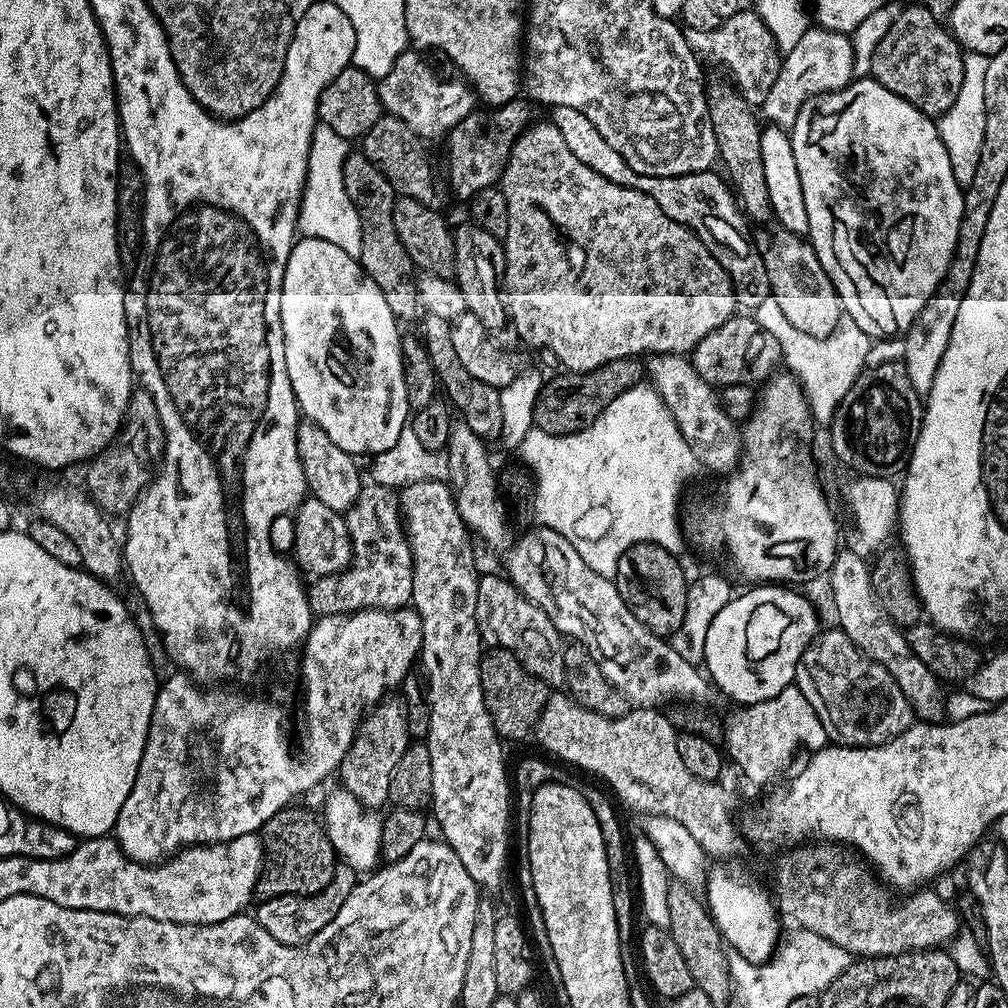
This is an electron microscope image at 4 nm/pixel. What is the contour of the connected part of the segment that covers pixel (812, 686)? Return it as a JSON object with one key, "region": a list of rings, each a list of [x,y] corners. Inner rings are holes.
{"region":[[[839,630],[833,632],[821,631],[816,639],[809,644],[806,651],[796,667],[795,687],[799,688],[801,694],[814,706],[814,714],[822,722],[829,741],[833,745],[846,748],[869,748],[890,742],[898,738],[914,722],[914,713],[906,694],[898,690],[898,682],[890,678],[890,670],[886,670],[878,662],[866,658],[846,638],[846,634]]]}

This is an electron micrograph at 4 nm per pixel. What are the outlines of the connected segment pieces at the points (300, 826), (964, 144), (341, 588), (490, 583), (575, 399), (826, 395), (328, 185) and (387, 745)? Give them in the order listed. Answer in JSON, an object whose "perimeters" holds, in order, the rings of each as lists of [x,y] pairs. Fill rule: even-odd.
{"perimeters":[[[[289,806],[278,810],[259,830],[264,843],[264,869],[256,883],[256,896],[260,900],[283,896],[313,896],[321,892],[334,878],[338,857],[323,823],[304,808]]],[[[975,54],[965,55],[964,81],[962,90],[958,90],[958,98],[954,98],[954,106],[946,110],[946,114],[938,117],[940,137],[946,146],[946,154],[950,154],[950,166],[954,166],[954,178],[962,186],[974,182],[974,174],[978,171],[978,158],[982,158],[982,138],[986,134],[986,66],[989,57]]],[[[368,482],[346,512],[344,521],[352,543],[352,562],[343,572],[321,576],[307,589],[313,613],[338,616],[364,608],[395,610],[411,601],[412,556],[402,519],[400,498],[393,489]]],[[[500,574],[480,576],[477,582],[477,626],[483,643],[505,648],[515,654],[540,681],[549,686],[565,683],[564,645],[565,637],[550,622],[546,610],[534,606],[512,585],[511,580]],[[501,576],[501,577],[500,577]],[[556,684],[556,685],[555,685]]],[[[628,356],[625,360],[606,362],[589,372],[565,371],[560,375],[564,376],[543,381],[533,410],[535,427],[548,438],[569,436],[589,428],[618,394],[626,394],[626,390],[641,384],[646,376],[646,364],[643,359]]],[[[772,295],[756,307],[754,318],[758,326],[762,326],[762,330],[767,330],[778,341],[783,363],[787,371],[799,380],[800,389],[808,399],[808,411],[811,412],[813,421],[817,425],[831,425],[842,398],[846,398],[846,394],[869,363],[867,360],[872,352],[873,337],[865,334],[853,320],[847,318],[841,319],[823,336],[806,334],[798,330],[798,326],[794,326],[790,318],[786,318],[786,314],[778,307],[778,302]]],[[[316,127],[308,155],[308,177],[304,183],[304,196],[300,200],[296,231],[301,237],[334,242],[334,246],[342,246],[346,254],[358,258],[362,254],[362,226],[356,205],[348,197],[348,189],[344,186],[344,164],[348,160],[349,151],[349,141],[334,134],[334,130]]],[[[385,699],[375,705],[361,719],[356,737],[352,739],[350,750],[342,758],[338,769],[339,783],[344,789],[354,794],[354,798],[358,798],[362,806],[373,810],[383,809],[383,804],[389,803],[390,778],[394,778],[398,761],[402,759],[402,754],[406,754],[410,743],[404,708],[397,701],[396,705],[391,699]]]]}

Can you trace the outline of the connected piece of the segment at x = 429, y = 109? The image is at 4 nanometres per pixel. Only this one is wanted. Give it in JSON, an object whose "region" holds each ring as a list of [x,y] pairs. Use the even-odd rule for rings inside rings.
{"region":[[[406,48],[395,60],[390,74],[377,81],[380,105],[389,117],[404,122],[414,133],[424,138],[441,139],[476,110],[478,97],[475,89],[461,79],[442,80],[421,56],[419,51]]]}

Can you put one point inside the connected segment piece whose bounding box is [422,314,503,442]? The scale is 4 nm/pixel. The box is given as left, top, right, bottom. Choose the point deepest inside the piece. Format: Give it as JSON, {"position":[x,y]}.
{"position":[480,405]}

